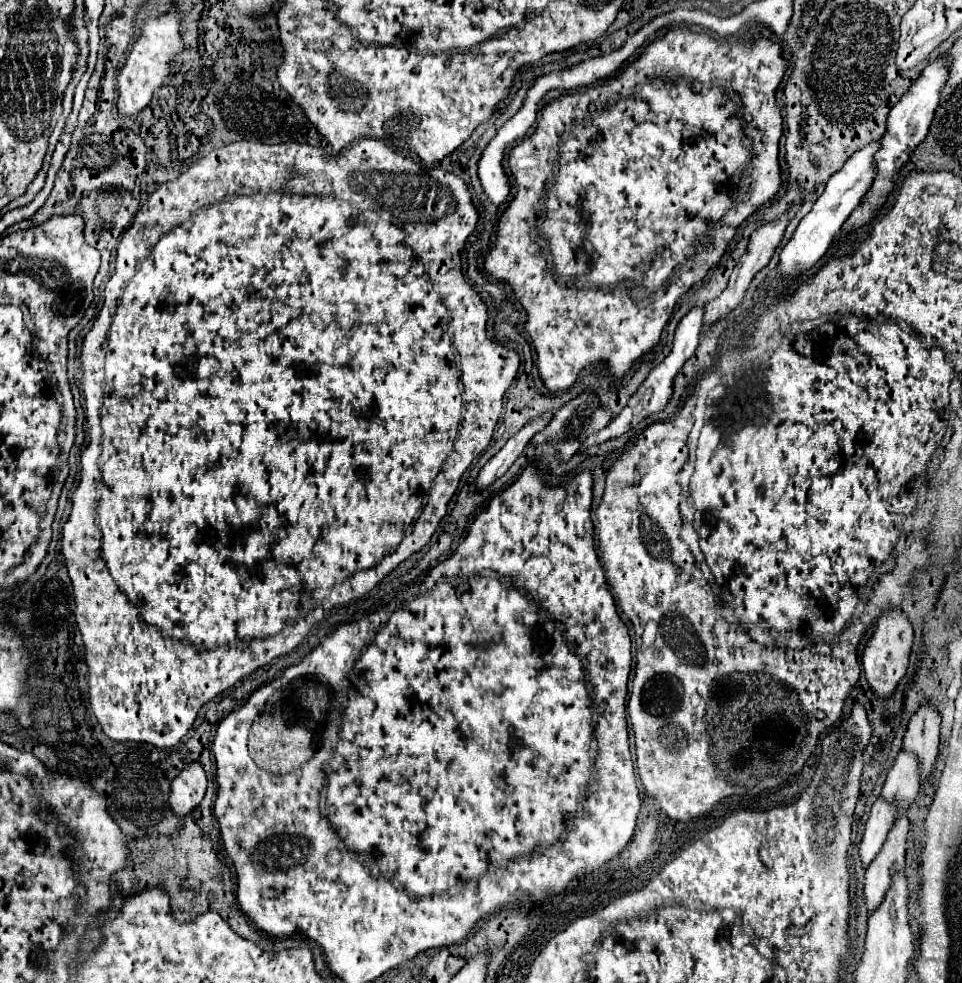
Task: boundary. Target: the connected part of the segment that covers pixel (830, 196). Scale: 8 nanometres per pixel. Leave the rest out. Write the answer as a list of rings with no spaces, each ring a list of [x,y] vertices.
[[[872,141],[872,145],[866,145],[864,149],[856,151],[844,163],[844,167],[830,177],[824,193],[814,203],[812,211],[800,221],[792,239],[786,243],[786,247],[780,253],[778,269],[780,269],[780,273],[786,281],[792,281],[792,279],[800,277],[802,271],[810,269],[814,263],[818,263],[818,259],[824,257],[824,253],[828,251],[834,235],[840,233],[840,229],[842,229],[844,221],[850,217],[852,209],[856,209],[856,205],[860,205],[864,193],[872,187],[872,181],[876,177],[876,159],[874,159],[874,155],[880,149],[880,145],[882,145],[880,141]]]

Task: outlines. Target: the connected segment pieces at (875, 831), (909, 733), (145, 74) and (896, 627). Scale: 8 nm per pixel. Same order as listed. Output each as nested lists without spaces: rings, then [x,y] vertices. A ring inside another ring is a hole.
[[[880,799],[872,805],[870,817],[864,829],[864,839],[860,843],[860,857],[864,867],[868,867],[872,859],[878,855],[878,851],[886,841],[888,831],[896,821],[896,813],[892,813],[892,809],[896,809],[896,805],[888,805],[888,801],[880,801]]]
[[[926,699],[918,707],[918,711],[910,717],[910,723],[904,735],[904,751],[912,751],[920,757],[922,783],[930,775],[938,755],[940,723],[942,723],[942,713],[938,711],[936,703]]]
[[[174,11],[160,15],[158,19],[146,19],[142,27],[142,37],[134,43],[130,55],[126,57],[124,67],[118,73],[118,91],[120,91],[118,111],[122,115],[136,115],[138,111],[142,111],[150,103],[154,91],[162,85],[164,77],[170,71],[170,63],[182,51],[178,25],[180,25],[180,19]]]
[[[900,609],[884,611],[878,617],[878,621],[874,625],[874,633],[868,639],[866,649],[862,653],[862,669],[864,669],[864,675],[866,675],[866,679],[868,679],[874,695],[880,701],[890,701],[894,697],[896,685],[906,675],[912,641],[914,641],[914,629],[912,629],[910,621],[906,619],[906,615]]]

